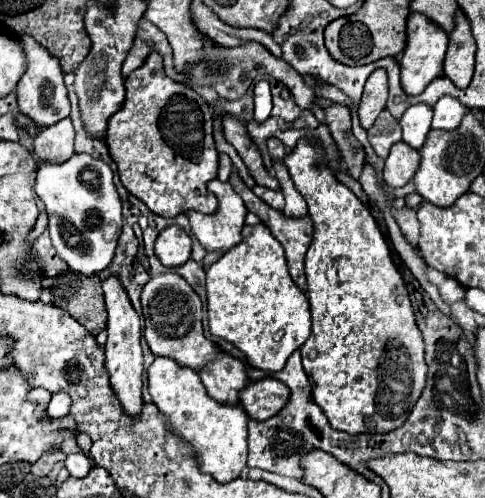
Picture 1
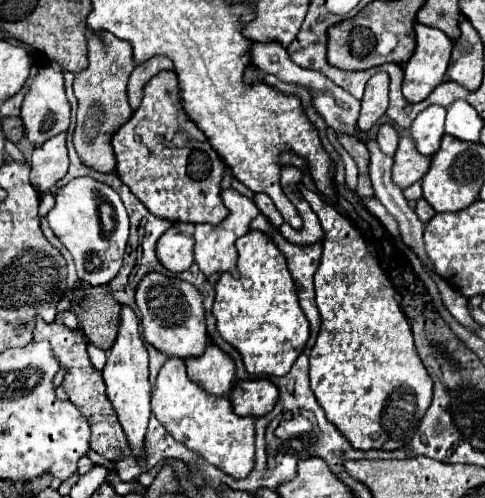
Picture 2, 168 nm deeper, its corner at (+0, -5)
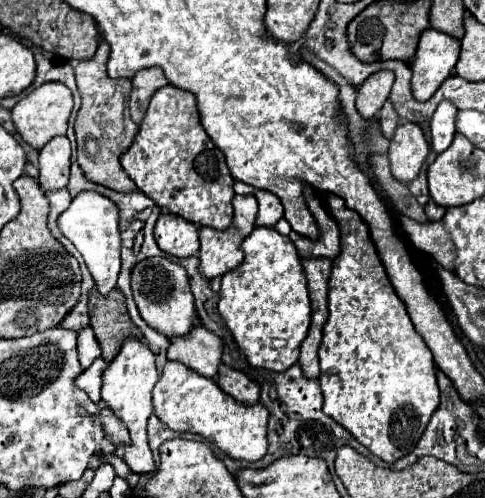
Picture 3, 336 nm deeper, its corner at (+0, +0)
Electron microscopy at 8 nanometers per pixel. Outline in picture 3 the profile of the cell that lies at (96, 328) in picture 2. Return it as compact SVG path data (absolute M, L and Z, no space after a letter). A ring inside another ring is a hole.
M119 288L111 290L109 296L101 296L97 290L89 294L89 314L91 314L91 328L97 336L97 342L103 350L103 360L109 364L117 354L127 338L143 340L143 334L131 322L125 306L125 296Z

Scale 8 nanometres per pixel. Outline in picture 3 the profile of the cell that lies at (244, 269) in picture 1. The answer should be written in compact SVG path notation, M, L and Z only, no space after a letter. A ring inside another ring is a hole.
M255 228L245 240L243 240L243 252L245 260L239 268L227 272L223 276L221 284L221 300L219 300L219 312L235 336L239 348L245 352L247 360L255 368L265 368L271 372L283 372L291 368L299 358L299 346L307 336L309 324L311 324L311 300L307 290L307 278L303 272L301 258L289 240L289 236L281 236L275 228ZM281 338L281 346L273 348L273 340Z

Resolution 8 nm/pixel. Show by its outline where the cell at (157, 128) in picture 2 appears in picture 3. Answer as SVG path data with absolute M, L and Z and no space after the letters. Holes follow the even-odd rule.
M171 84L155 92L143 124L139 126L139 134L135 136L133 146L123 154L121 164L137 188L159 208L197 226L225 230L233 224L231 200L235 196L235 180L231 178L223 152L211 142L201 126L197 100L191 92Z

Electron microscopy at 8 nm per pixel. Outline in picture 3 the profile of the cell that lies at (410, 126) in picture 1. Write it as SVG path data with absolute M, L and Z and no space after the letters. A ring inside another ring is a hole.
M443 100L433 118L431 118L431 138L433 138L433 150L443 152L447 146L451 146L453 136L457 132L455 128L455 116L457 116L457 106L451 100Z

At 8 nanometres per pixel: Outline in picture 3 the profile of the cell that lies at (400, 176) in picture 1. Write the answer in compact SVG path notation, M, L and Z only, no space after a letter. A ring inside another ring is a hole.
M413 122L399 124L389 146L389 162L393 176L401 182L415 180L421 166L425 164L427 154L429 144L423 130Z

